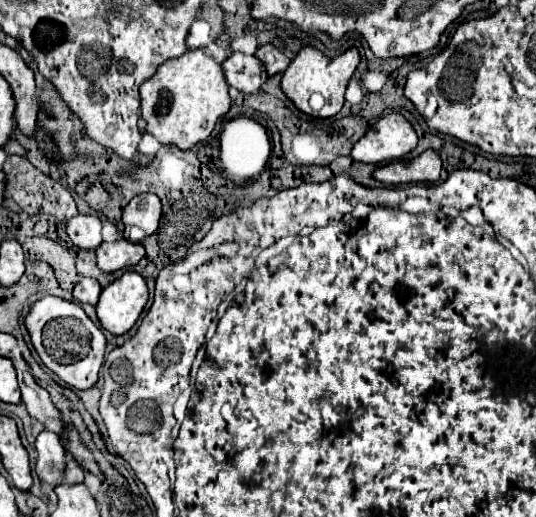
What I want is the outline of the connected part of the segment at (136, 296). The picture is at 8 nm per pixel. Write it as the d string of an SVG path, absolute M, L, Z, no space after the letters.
M124 272L102 290L100 302L96 304L96 314L102 328L112 334L124 334L136 324L146 302L146 280L136 272Z

